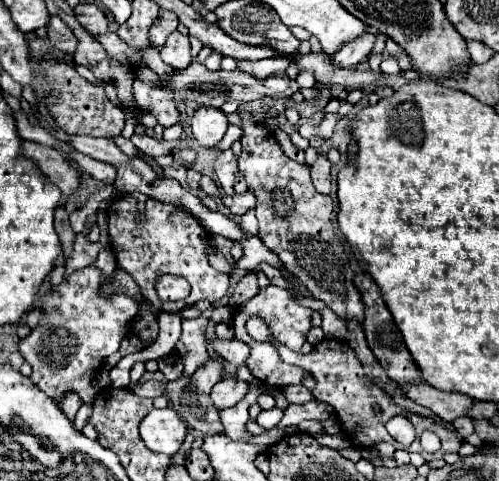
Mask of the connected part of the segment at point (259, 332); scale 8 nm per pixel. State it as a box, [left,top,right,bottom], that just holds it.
[247,317,267,339]

